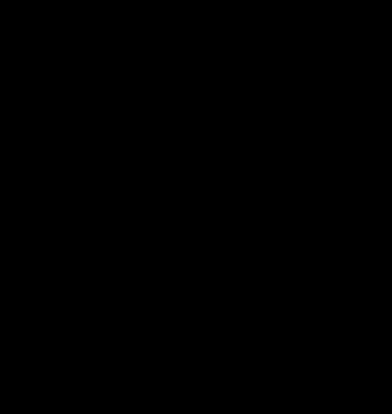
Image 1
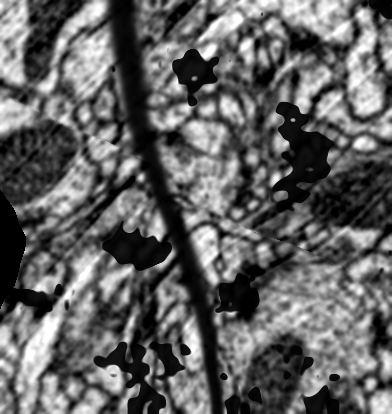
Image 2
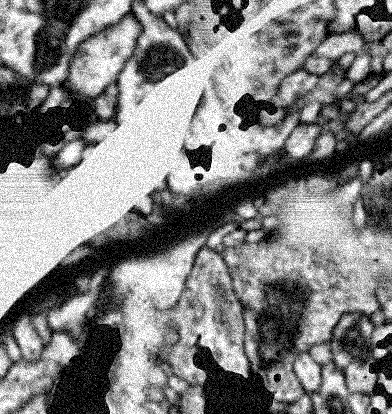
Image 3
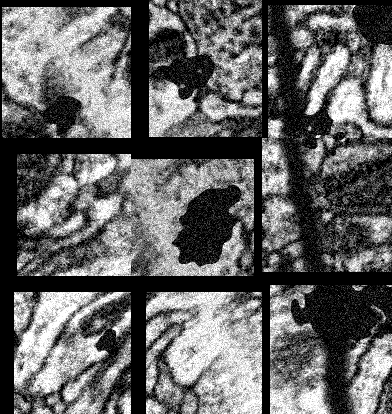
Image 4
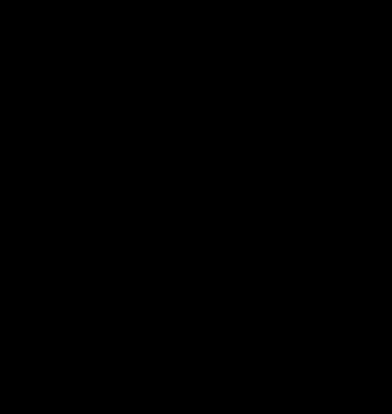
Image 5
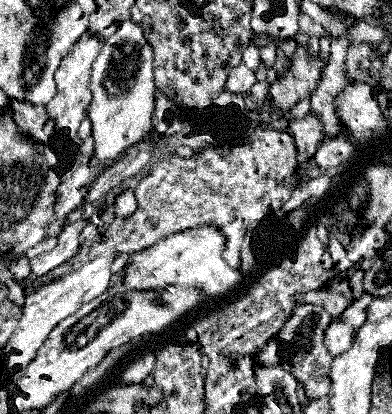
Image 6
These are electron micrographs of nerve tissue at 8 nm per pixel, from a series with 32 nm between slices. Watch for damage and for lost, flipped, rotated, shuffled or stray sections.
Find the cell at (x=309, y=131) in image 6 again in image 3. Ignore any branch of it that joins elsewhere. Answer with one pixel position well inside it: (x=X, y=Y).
(x=365, y=113)

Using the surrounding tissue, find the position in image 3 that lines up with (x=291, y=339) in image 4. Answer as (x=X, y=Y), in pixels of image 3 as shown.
(x=276, y=298)

